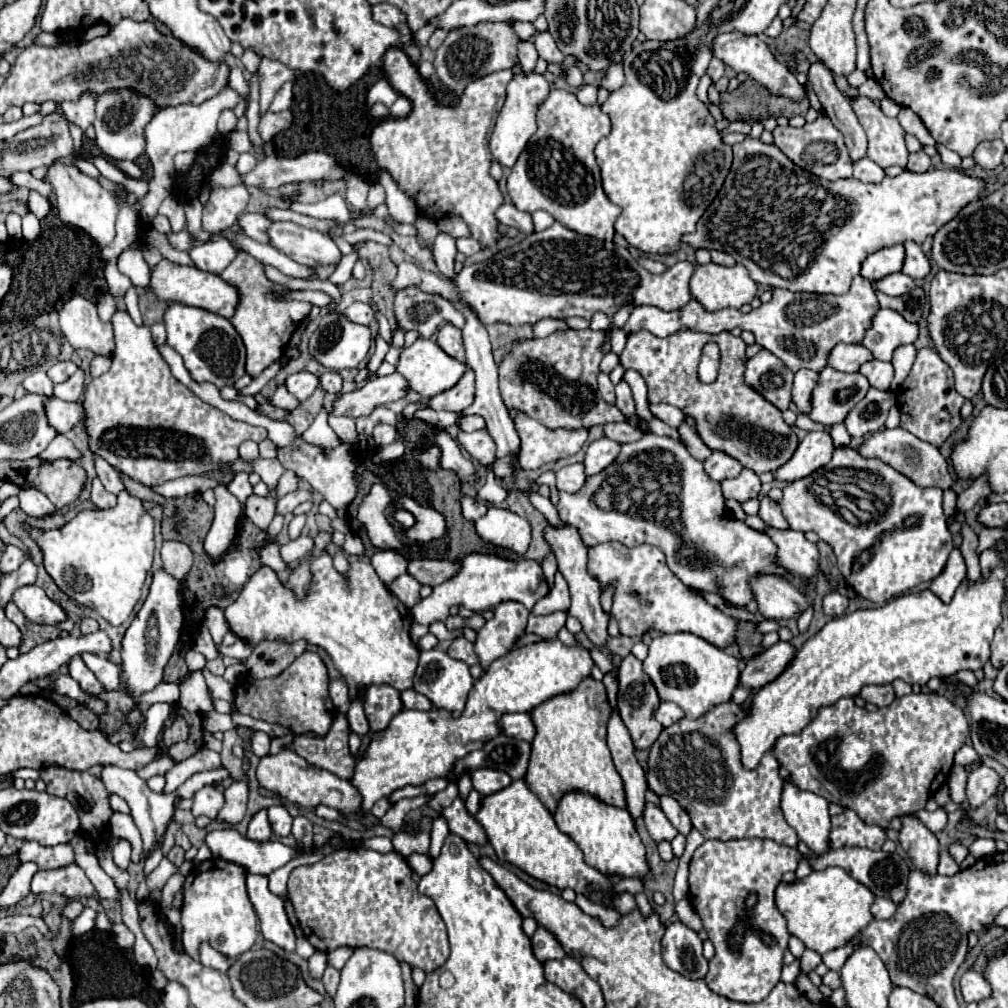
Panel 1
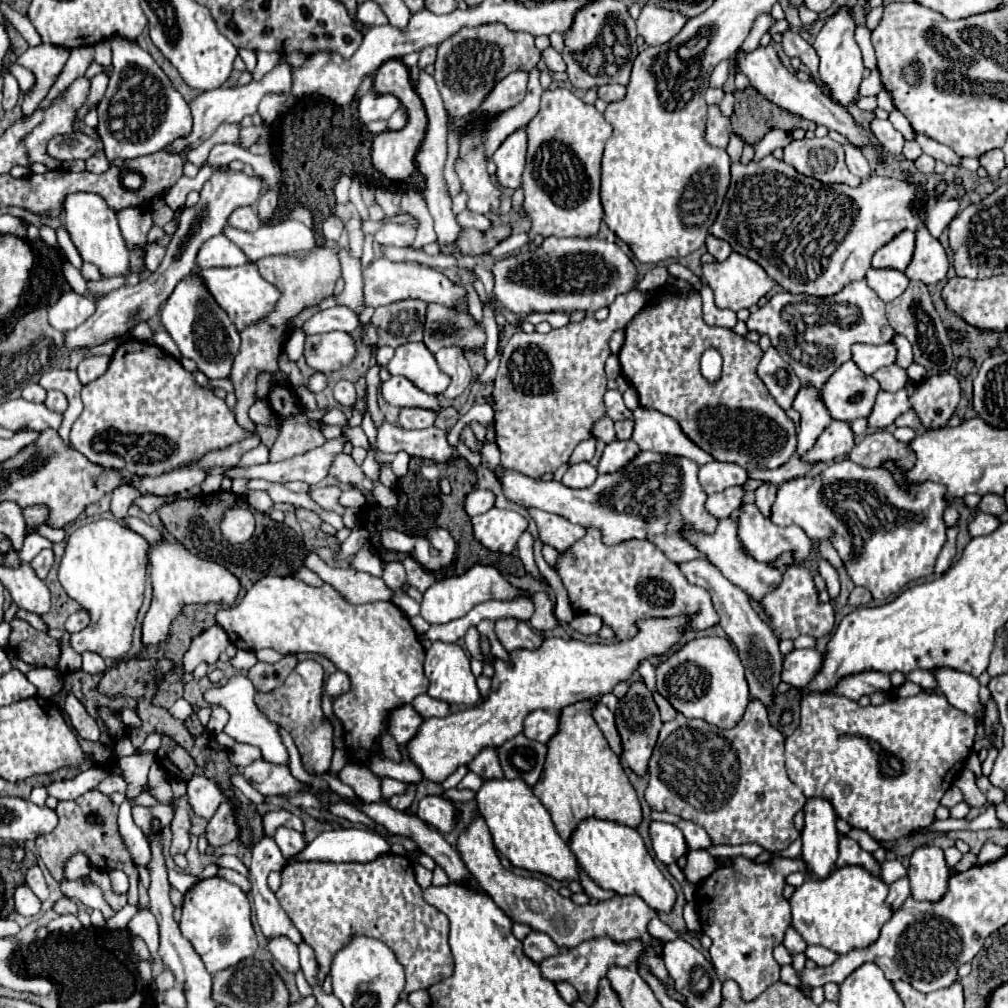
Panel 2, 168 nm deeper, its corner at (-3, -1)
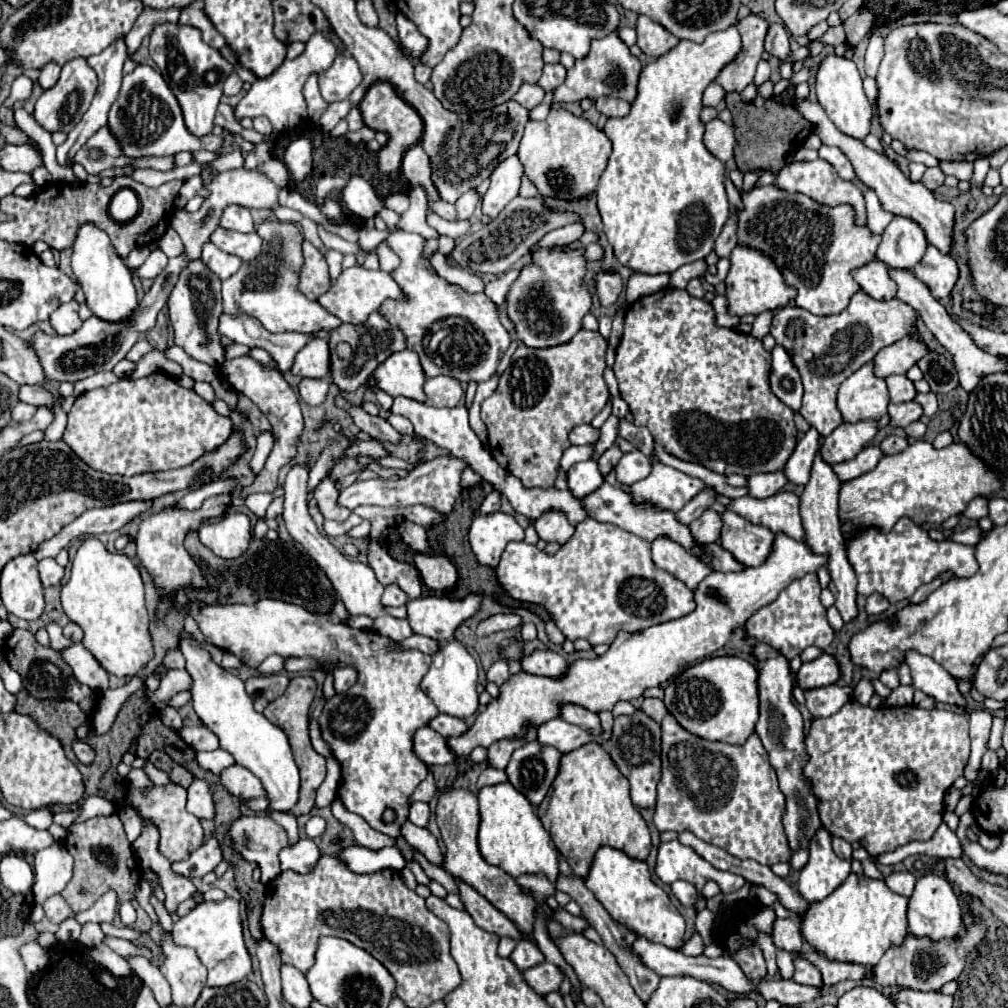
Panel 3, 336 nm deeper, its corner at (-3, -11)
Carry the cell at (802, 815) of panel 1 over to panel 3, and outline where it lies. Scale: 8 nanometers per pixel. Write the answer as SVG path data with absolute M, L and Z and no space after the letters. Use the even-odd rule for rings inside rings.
M819 828L809 844L809 860L799 872L799 892L807 902L827 898L851 872L851 862L837 858L831 848L831 834Z

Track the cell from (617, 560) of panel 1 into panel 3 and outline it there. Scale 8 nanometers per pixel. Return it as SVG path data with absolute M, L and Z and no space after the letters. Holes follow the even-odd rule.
M593 518L577 524L573 540L563 544L553 556L525 542L509 542L497 566L497 578L515 600L545 606L549 614L553 614L565 638L585 638L593 646L611 644L619 630L641 632L649 626L687 616L695 608L693 592L681 580L673 578L669 572L653 564L651 544L647 540L641 540L639 536L617 528L615 524L603 524Z

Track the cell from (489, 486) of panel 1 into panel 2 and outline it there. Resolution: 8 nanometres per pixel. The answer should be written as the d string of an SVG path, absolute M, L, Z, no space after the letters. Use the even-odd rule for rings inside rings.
M531 508L529 514L537 524L539 538L545 544L551 544L559 552L565 552L569 546L573 546L579 538L585 536L583 526L571 524L567 518L561 518L557 514L549 514L549 512L543 512L537 508Z

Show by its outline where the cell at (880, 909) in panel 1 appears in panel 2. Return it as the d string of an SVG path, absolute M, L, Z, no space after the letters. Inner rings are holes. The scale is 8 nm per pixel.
M905 876L905 878L899 878L899 880L895 880L891 886L889 886L889 896L887 896L887 904L891 906L891 908L899 908L907 898L909 898L909 878Z

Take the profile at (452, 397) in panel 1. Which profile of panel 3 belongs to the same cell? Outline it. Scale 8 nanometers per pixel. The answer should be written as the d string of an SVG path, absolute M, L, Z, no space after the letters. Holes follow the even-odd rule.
M391 414L389 418L389 424L399 432L399 434L409 434L409 436L413 436L415 434L415 428L413 428L413 424L405 418L405 416L397 416L397 414Z

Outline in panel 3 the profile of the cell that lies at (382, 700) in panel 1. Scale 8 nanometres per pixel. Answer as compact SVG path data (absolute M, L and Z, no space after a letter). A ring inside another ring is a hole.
M423 726L413 736L413 752L425 764L451 764L457 762L455 754L447 748L445 738L433 732L429 726Z

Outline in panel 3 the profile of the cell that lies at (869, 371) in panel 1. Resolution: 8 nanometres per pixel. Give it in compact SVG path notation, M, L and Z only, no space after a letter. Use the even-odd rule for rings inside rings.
M887 376L885 384L889 388L891 402L909 402L915 398L915 386L907 376Z

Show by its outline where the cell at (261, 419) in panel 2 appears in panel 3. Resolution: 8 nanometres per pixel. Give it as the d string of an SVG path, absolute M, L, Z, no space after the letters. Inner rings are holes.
M269 430L259 432L259 436L257 436L257 450L255 450L255 456L251 460L251 468L253 468L255 474L263 468L267 456L271 452L271 448L273 448L273 436L271 436L271 432Z

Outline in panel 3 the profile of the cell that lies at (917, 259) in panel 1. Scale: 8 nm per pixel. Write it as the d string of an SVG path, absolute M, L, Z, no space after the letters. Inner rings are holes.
M929 244L925 250L925 256L913 268L913 274L923 284L927 284L933 298L941 300L941 298L947 298L949 292L953 290L959 276L959 268L949 254L943 254L935 246Z

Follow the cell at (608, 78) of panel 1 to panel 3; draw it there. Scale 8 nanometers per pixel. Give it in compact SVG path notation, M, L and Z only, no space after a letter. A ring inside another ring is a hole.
M601 96L595 100L595 108L605 114L605 116L627 116L631 104L619 98L611 98L611 96Z

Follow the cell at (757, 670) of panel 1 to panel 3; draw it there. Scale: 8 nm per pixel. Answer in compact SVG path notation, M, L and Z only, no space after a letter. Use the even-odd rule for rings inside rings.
M821 654L819 658L805 662L797 672L797 684L801 690L821 688L839 680L839 666L833 656Z

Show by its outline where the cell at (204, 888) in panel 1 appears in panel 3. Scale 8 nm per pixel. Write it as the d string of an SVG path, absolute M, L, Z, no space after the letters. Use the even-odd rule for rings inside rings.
M225 898L221 902L201 902L189 914L181 916L173 926L173 940L181 946L195 948L199 960L209 970L207 986L227 986L237 980L243 980L251 972L251 956L245 948L243 926L239 902L235 898Z

